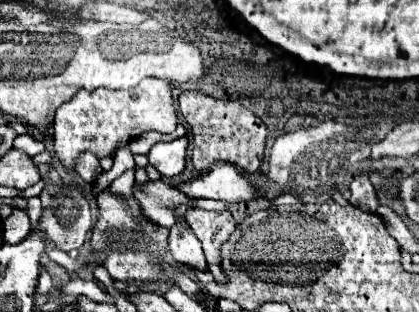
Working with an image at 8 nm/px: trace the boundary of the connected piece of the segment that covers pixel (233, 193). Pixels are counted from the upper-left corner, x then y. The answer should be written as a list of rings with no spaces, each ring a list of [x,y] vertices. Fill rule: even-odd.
[[[232,163],[214,165],[206,175],[182,183],[178,189],[188,197],[208,197],[228,203],[264,197],[264,191],[258,191],[246,177],[242,177],[242,171],[238,171],[238,167]]]

